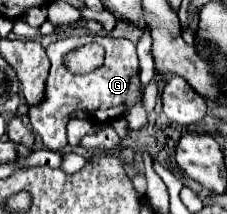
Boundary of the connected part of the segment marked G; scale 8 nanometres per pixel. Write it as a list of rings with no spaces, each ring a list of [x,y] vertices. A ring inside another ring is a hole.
[[[67,36],[51,42],[47,46],[47,56],[51,60],[49,78],[45,82],[43,100],[35,106],[29,106],[27,118],[33,122],[33,130],[41,136],[43,144],[49,150],[61,152],[67,146],[67,122],[71,120],[73,112],[105,112],[113,108],[121,108],[121,114],[131,110],[143,96],[141,82],[139,82],[139,56],[135,44],[127,38],[113,38],[113,36]],[[97,42],[105,48],[105,62],[101,68],[89,74],[71,74],[63,66],[63,54],[75,50],[81,44]]]

